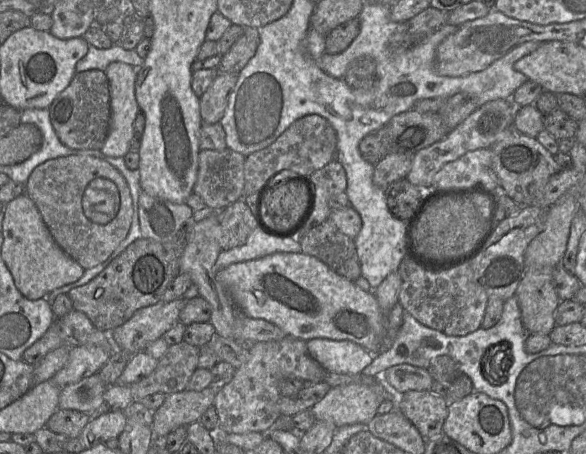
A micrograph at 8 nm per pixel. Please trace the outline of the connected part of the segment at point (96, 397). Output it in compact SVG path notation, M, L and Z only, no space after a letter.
M98 372L68 384L61 388L59 395L59 409L77 410L94 416L94 413L102 402L107 385L102 381Z

